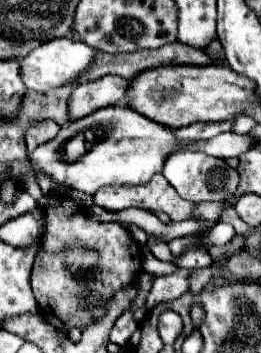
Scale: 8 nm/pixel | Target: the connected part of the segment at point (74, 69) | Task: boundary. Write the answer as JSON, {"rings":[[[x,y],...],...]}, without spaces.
{"rings":[[[66,36],[54,38],[54,40],[40,44],[38,48],[34,48],[28,56],[18,58],[20,78],[30,90],[46,92],[46,90],[52,90],[52,88],[56,88],[64,82],[72,82],[74,78],[78,78],[88,68],[88,64],[92,62],[92,56],[94,56],[94,48],[90,48],[84,42],[72,40],[72,38],[66,38]]]}

